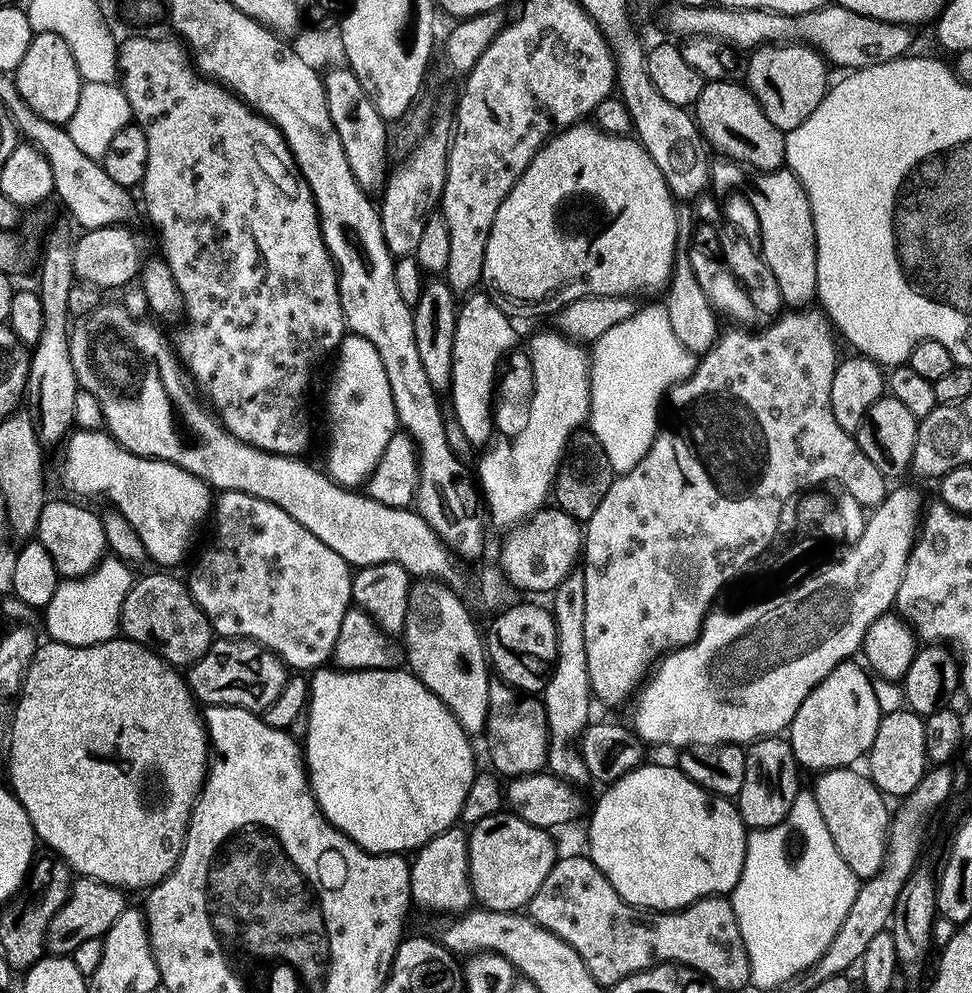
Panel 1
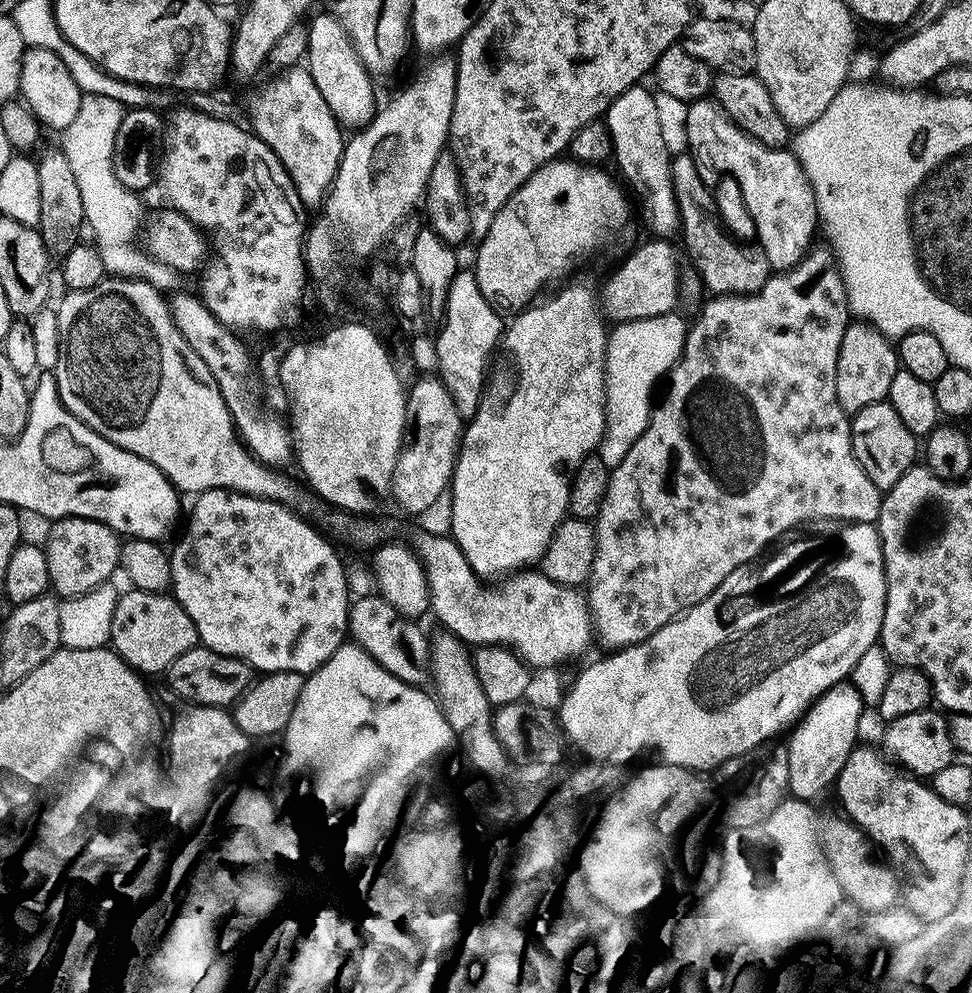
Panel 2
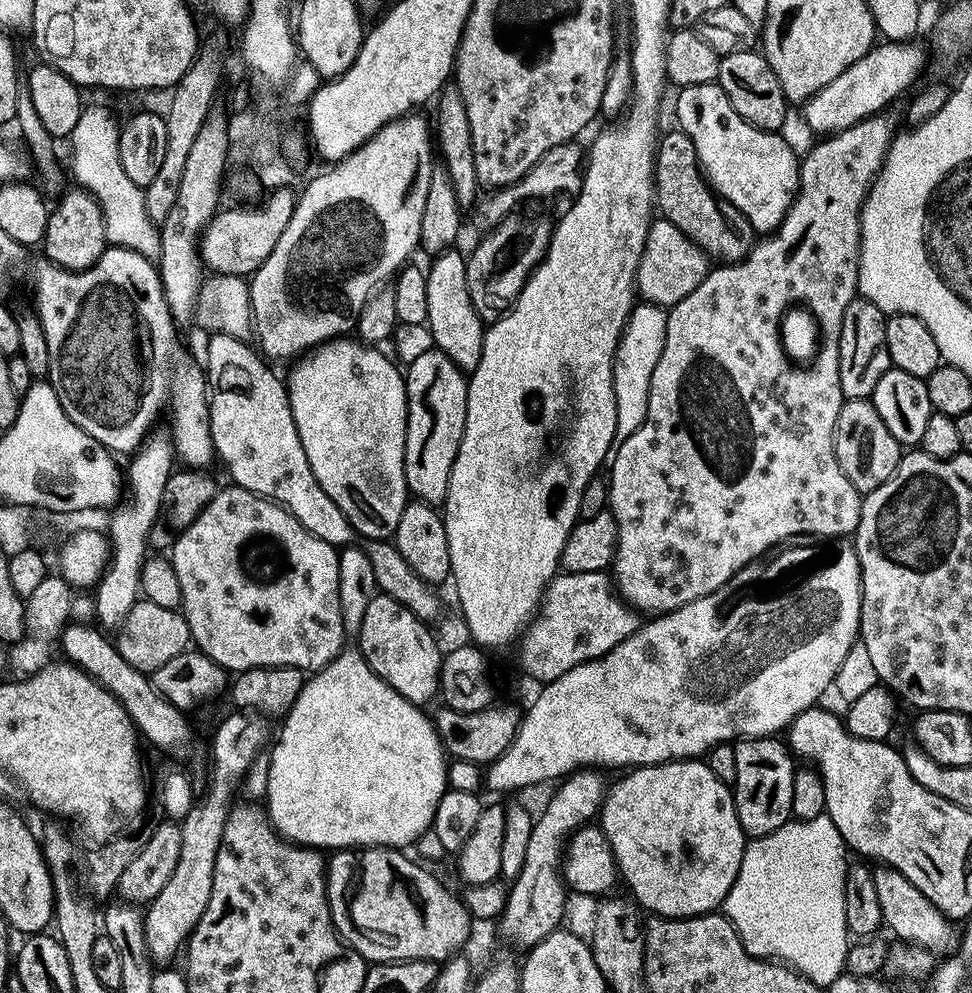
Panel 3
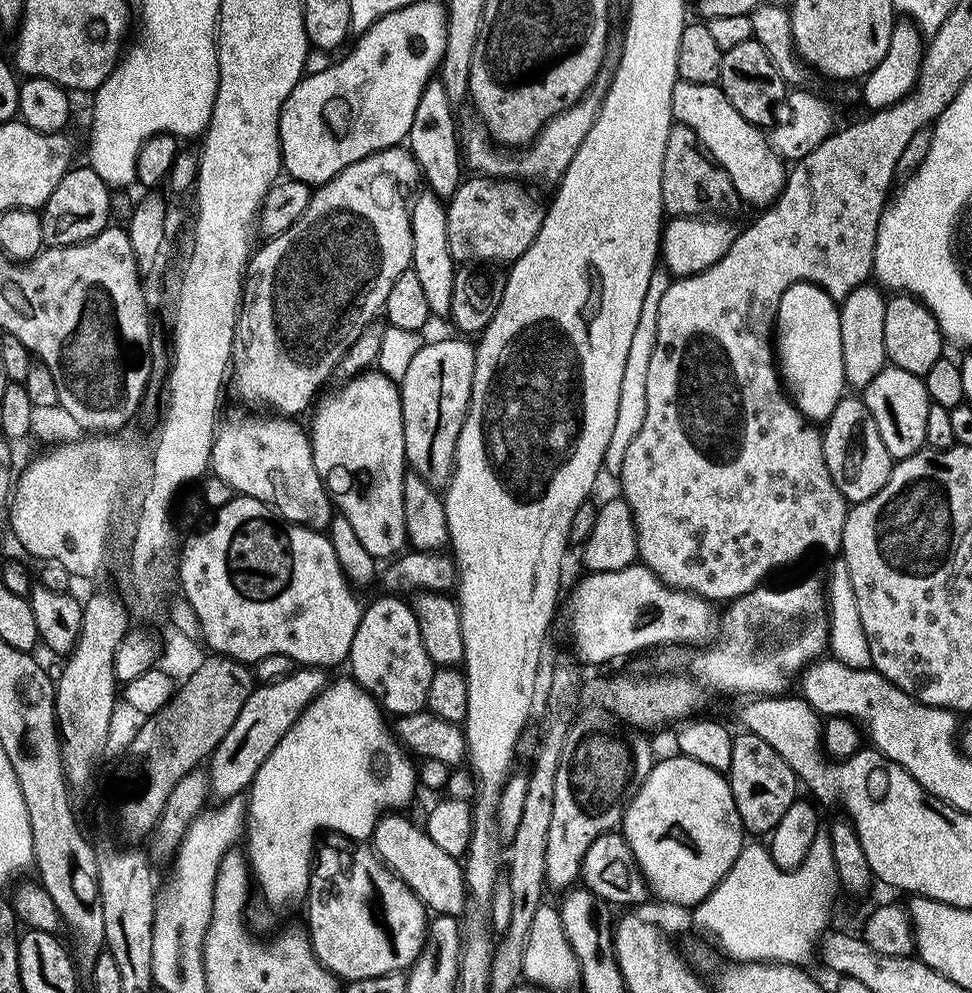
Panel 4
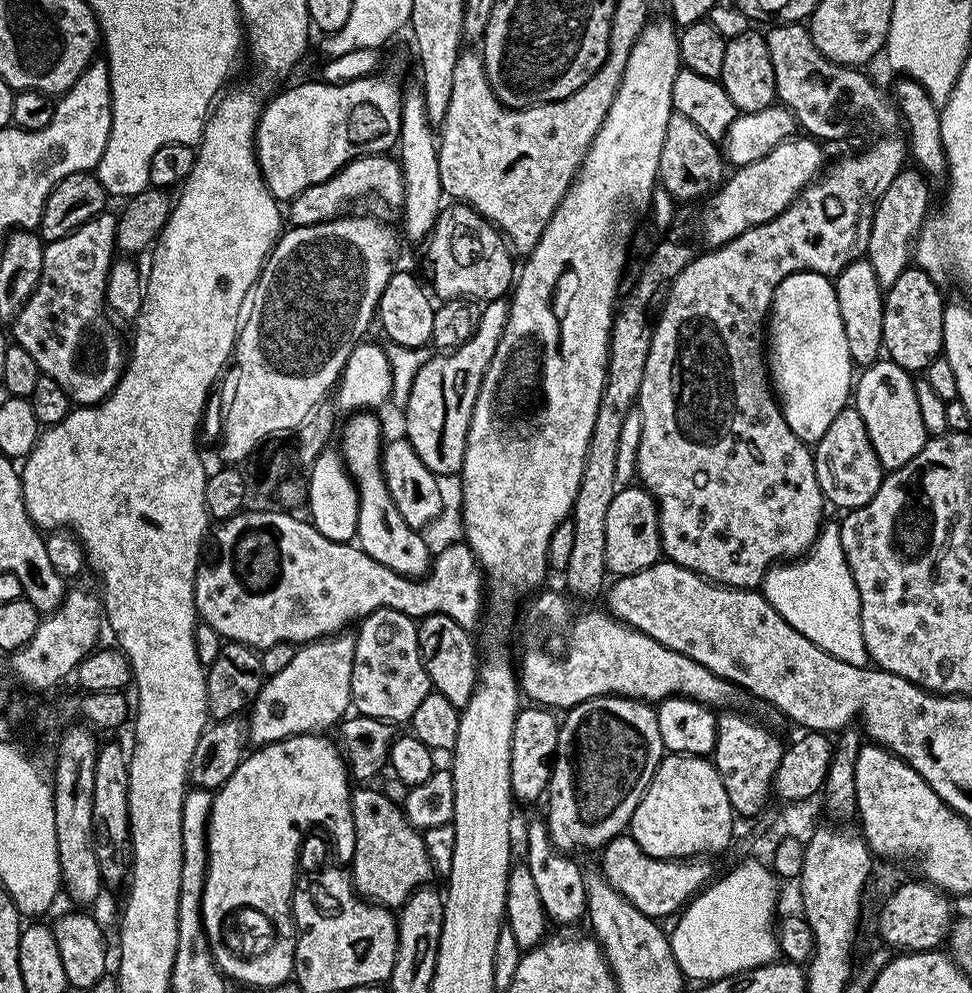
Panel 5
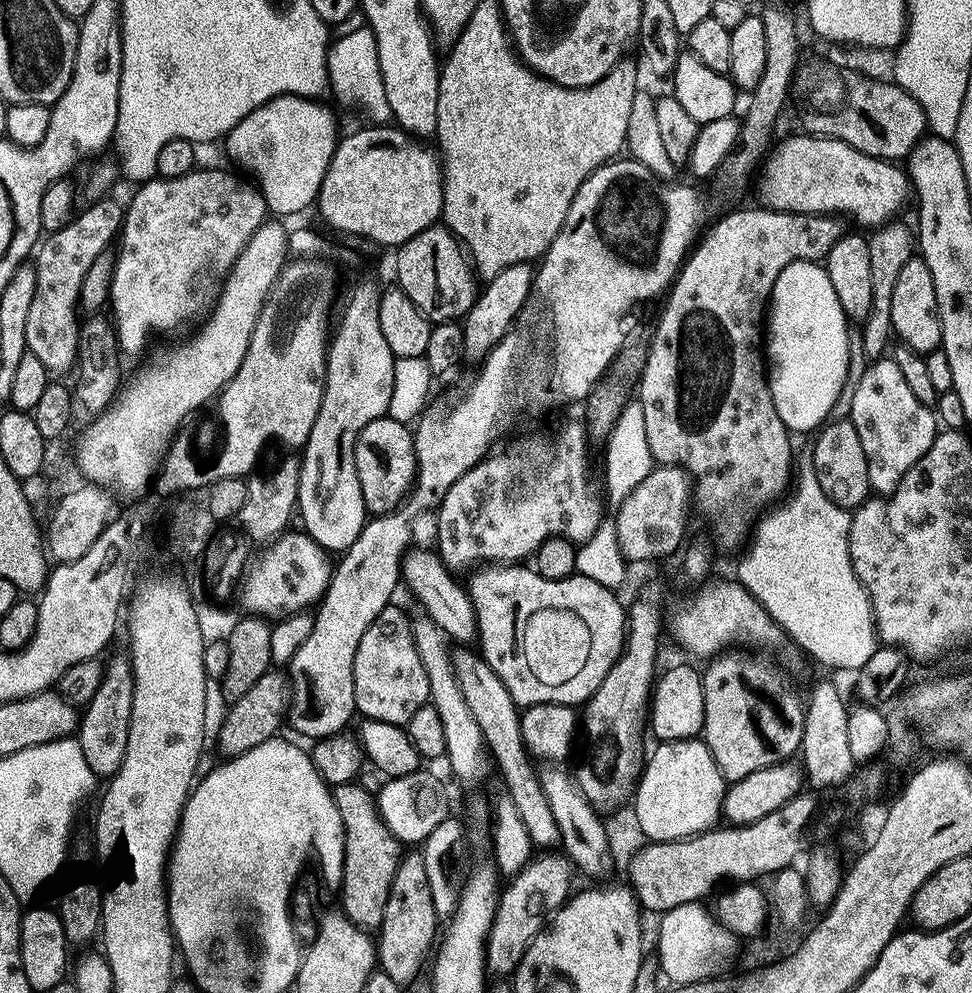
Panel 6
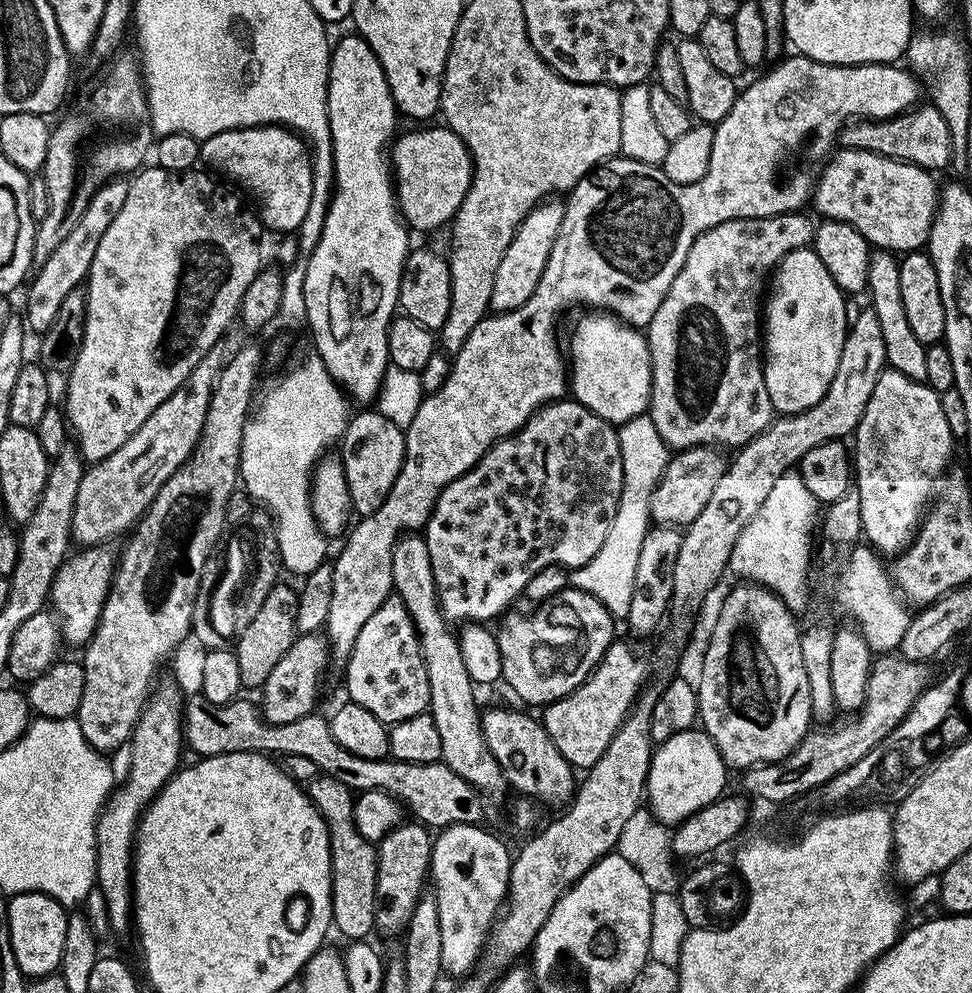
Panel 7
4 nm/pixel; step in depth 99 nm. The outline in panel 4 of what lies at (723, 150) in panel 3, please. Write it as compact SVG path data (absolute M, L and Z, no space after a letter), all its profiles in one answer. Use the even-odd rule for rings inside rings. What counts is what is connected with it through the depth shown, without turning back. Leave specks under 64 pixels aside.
M677 79L672 95L672 119L677 124L690 126L690 130L698 134L700 147L726 170L735 195L752 204L768 206L784 189L785 161L772 148L769 137L765 133L763 136L757 125L746 122L746 118L730 106L719 83L695 84Z

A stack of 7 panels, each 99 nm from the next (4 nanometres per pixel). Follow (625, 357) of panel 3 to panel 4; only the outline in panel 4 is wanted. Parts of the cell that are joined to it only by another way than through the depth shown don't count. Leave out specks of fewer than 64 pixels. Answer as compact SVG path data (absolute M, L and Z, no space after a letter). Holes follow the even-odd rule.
M657 270L650 278L650 290L646 290L646 302L642 306L642 318L638 318L638 330L634 330L634 339L626 353L626 371L622 373L622 391L618 394L618 419L614 421L614 434L610 434L610 446L606 446L603 471L619 474L622 470L622 458L634 442L634 434L642 430L646 418L646 370L650 370L650 354L654 354L656 345L656 319L662 294L666 294L670 276L667 271Z

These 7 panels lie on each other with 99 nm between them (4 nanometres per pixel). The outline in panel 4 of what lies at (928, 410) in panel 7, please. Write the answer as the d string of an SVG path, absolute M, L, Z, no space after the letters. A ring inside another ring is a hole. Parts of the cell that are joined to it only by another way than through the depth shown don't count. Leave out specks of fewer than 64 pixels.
M885 366L862 390L862 399L870 410L886 450L890 450L893 461L904 460L925 447L926 414L928 413L928 391L921 377L910 374L901 368Z

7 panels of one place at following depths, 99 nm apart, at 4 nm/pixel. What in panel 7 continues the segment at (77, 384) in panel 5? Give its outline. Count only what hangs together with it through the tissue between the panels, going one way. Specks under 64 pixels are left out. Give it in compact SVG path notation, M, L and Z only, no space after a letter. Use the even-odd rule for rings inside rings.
M120 178L109 179L104 185L101 183L90 198L82 218L78 218L78 226L74 226L74 230L70 230L70 234L62 238L58 250L54 250L54 254L50 254L50 258L46 258L44 265L35 273L36 281L28 292L28 316L26 315L26 324L31 331L32 328L36 334L47 331L58 314L58 308L65 301L66 294L87 281L94 253L98 251L98 242L102 242L102 234L106 234L110 222L114 222L114 214L122 210L127 189L127 183Z

